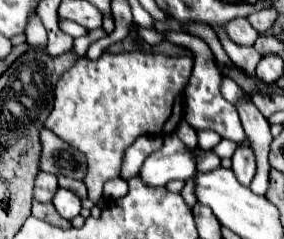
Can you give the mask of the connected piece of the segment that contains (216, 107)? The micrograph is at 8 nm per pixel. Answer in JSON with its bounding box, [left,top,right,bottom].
[165,31,245,143]

